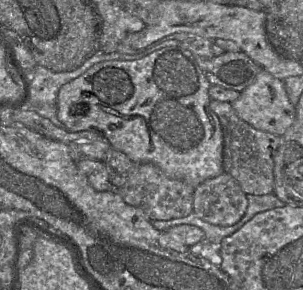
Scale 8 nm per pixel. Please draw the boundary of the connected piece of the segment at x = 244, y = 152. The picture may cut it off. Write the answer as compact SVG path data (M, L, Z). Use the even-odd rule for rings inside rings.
M211 99L210 109L218 116L223 130L223 169L241 186L246 195L274 192L275 156L281 136L255 129L238 117L230 102Z

